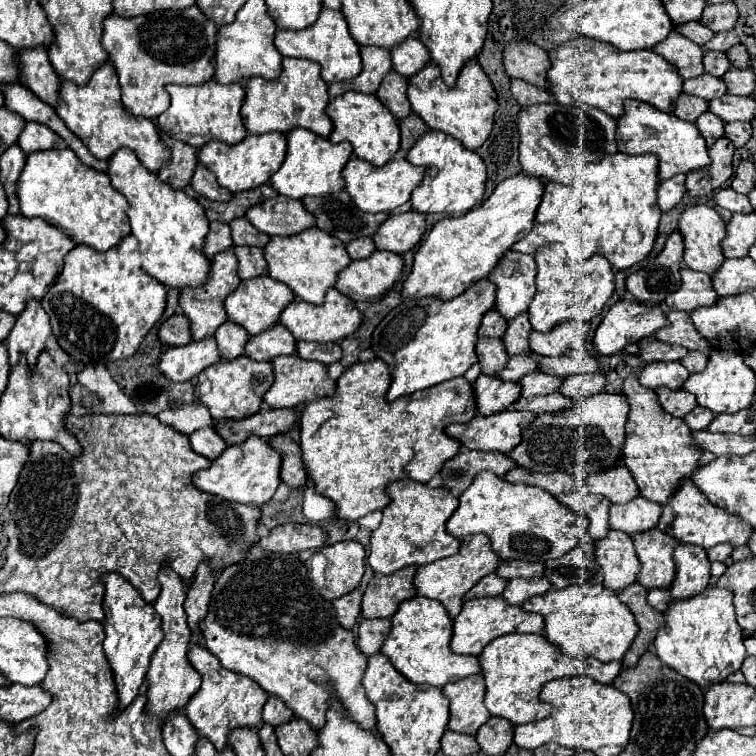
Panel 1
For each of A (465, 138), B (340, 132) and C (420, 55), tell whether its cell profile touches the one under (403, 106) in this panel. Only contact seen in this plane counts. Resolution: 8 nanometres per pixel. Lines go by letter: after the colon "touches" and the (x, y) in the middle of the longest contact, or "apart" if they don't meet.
A: touches (407, 96)
B: touches (386, 107)
C: touches (400, 73)

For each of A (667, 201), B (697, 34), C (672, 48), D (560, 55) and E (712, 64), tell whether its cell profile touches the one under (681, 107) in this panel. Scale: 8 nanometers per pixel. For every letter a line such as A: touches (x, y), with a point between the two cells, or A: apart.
A: apart
B: apart
C: apart
D: touches (675, 101)
E: apart

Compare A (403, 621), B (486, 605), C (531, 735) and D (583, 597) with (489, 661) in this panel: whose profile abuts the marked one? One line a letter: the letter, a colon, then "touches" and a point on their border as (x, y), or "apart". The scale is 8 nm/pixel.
A: touches (479, 664)
B: touches (509, 633)
C: touches (532, 721)
D: touches (554, 643)

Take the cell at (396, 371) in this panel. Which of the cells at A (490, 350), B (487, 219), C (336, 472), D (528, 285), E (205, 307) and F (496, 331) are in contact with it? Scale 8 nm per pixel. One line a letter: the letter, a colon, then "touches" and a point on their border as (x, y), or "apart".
A: touches (475, 349)
B: touches (444, 298)
C: touches (415, 391)
D: touches (495, 291)
E: apart
F: touches (481, 320)

